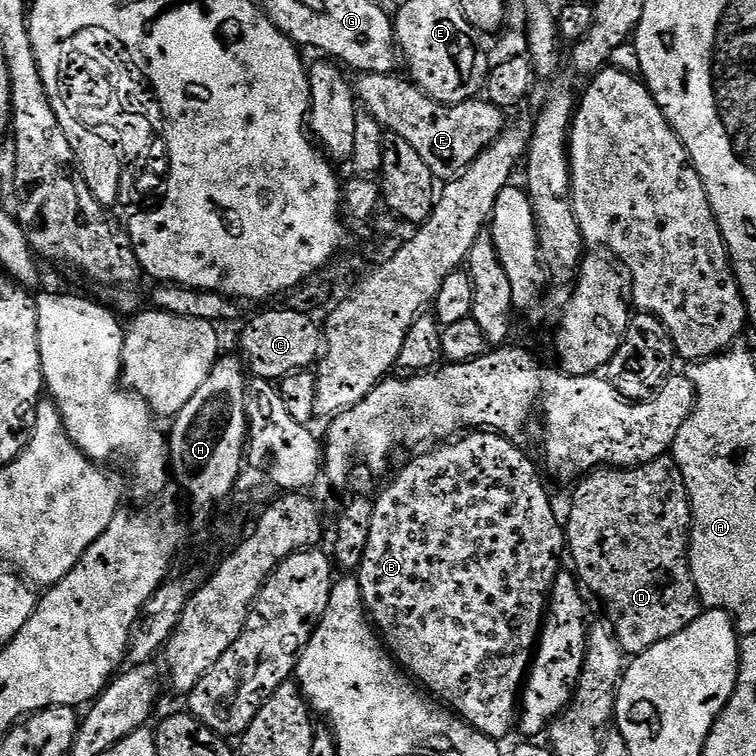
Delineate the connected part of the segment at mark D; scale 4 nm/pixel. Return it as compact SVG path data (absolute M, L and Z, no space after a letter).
M666 455L658 457L649 464L643 464L640 468L627 470L597 468L595 472L589 472L587 476L583 477L575 485L575 488L576 493L572 496L572 509L568 512L568 520L566 516L566 552L569 557L572 555L572 560L576 563L577 574L575 573L575 575L578 577L579 583L589 593L592 591L608 607L609 618L607 617L607 619L610 621L612 633L616 635L616 641L619 642L622 651L629 657L640 656L658 642L668 640L674 634L686 630L686 626L690 626L700 616L702 605L700 596L696 593L692 567L688 565L688 545L692 535L692 503L688 500L688 491L676 461L672 459L671 455Z

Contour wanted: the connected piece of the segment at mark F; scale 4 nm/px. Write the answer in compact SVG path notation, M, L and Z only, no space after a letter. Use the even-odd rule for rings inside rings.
M376 73L359 75L354 84L359 103L382 128L408 140L432 172L435 181L456 180L494 139L492 129L498 120L492 115L492 102L473 98L462 103L442 104L409 79L402 80L398 77L394 74Z

